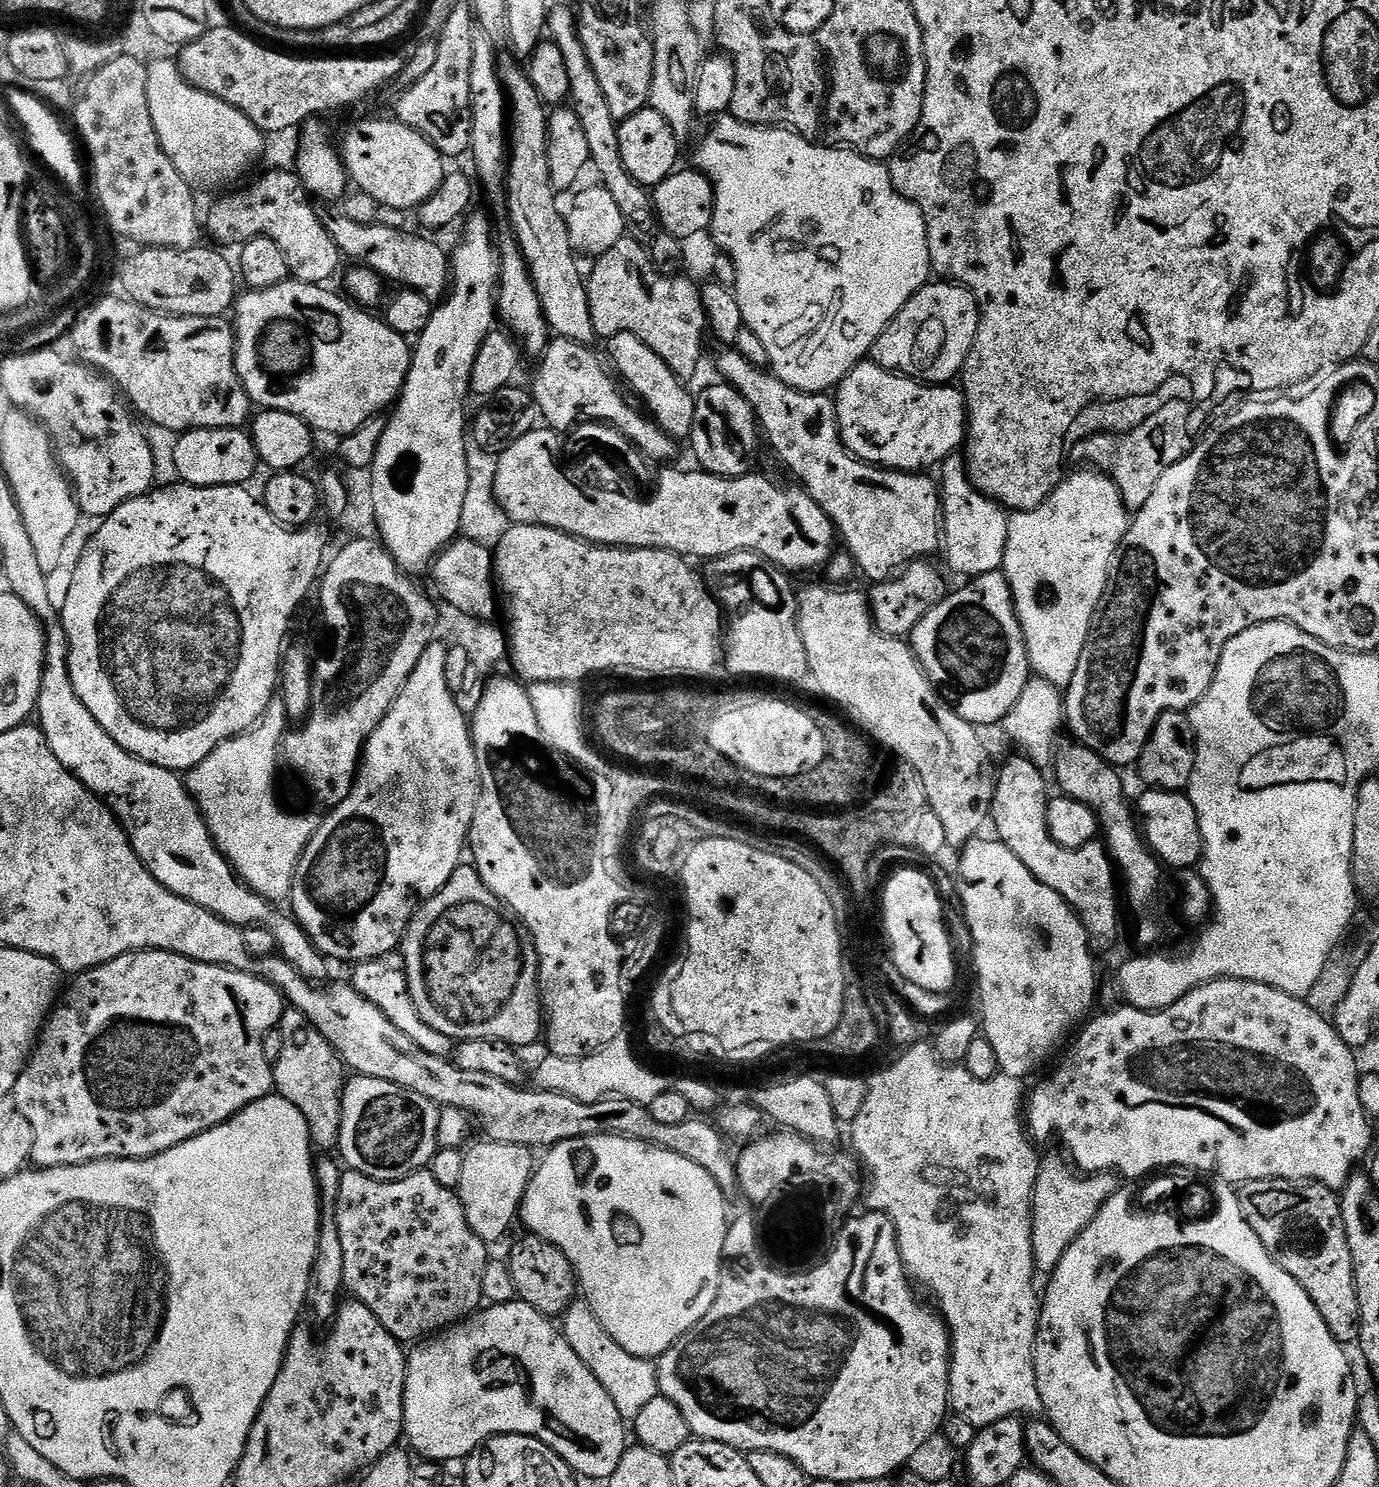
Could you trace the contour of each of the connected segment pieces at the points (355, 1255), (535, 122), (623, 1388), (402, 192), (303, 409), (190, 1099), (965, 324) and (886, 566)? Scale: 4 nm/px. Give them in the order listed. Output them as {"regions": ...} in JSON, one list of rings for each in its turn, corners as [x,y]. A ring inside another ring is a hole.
{"regions":[[[[421,1170],[401,1180],[375,1180],[361,1172],[345,1171],[340,1177],[336,1221],[346,1258],[345,1289],[353,1299],[370,1306],[374,1318],[401,1344],[412,1346],[443,1333],[481,1307],[482,1274],[486,1274],[490,1259],[489,1245],[470,1228],[459,1195],[442,1186],[431,1170]]],[[[501,51],[497,55],[496,69],[500,72],[500,85],[504,87],[509,107],[510,147],[506,191],[511,231],[520,244],[524,261],[528,264],[528,273],[532,275],[532,285],[542,302],[549,329],[565,340],[595,345],[598,337],[594,318],[590,314],[586,276],[583,271],[580,273],[578,253],[571,246],[568,222],[565,213],[560,213],[560,204],[556,201],[558,190],[550,178],[549,109],[522,67],[521,61],[511,51]]],[[[577,1302],[564,1313],[562,1331],[566,1342],[570,1342],[570,1350],[574,1350],[574,1354],[586,1362],[586,1370],[590,1370],[590,1374],[602,1382],[602,1388],[606,1394],[610,1394],[614,1406],[618,1406],[618,1414],[622,1414],[626,1422],[635,1421],[636,1416],[642,1414],[645,1406],[659,1393],[657,1365],[651,1359],[630,1354],[630,1350],[622,1350],[622,1346],[618,1346],[618,1342],[606,1334],[606,1326],[598,1322],[598,1314],[594,1314],[586,1302]]],[[[395,118],[358,121],[344,136],[342,155],[351,183],[386,207],[419,209],[446,175],[446,160],[439,150],[418,130]]],[[[290,278],[278,286],[248,290],[237,299],[234,305],[234,331],[236,333],[236,372],[240,375],[244,389],[257,409],[269,412],[285,412],[302,418],[308,427],[320,432],[333,432],[336,438],[349,436],[358,426],[362,426],[370,417],[381,415],[399,397],[404,389],[408,371],[412,365],[413,349],[402,333],[395,332],[387,322],[378,315],[371,316],[371,311],[345,298],[339,291],[331,292],[331,287],[318,284],[303,284],[301,280]]],[[[128,952],[89,972],[79,973],[72,985],[59,997],[32,1050],[27,1064],[16,1083],[15,1111],[34,1126],[34,1150],[31,1163],[37,1168],[74,1166],[95,1160],[145,1160],[162,1154],[190,1138],[209,1132],[230,1118],[234,1118],[246,1106],[258,1102],[273,1091],[273,1065],[264,1053],[266,1034],[278,1027],[284,1017],[286,1001],[283,992],[266,982],[261,976],[239,972],[236,968],[223,968],[220,964],[207,964],[186,958],[173,952]]],[[[929,282],[919,288],[914,298],[902,306],[878,342],[874,342],[871,363],[925,384],[947,385],[963,373],[964,363],[978,334],[980,305],[976,303],[975,294],[963,284],[936,283],[940,284]]],[[[724,350],[720,357],[716,360],[716,368],[721,372],[723,379],[731,384],[733,388],[737,388],[744,395],[748,401],[753,404],[756,410],[758,423],[762,429],[763,435],[772,443],[774,451],[780,455],[780,460],[797,476],[799,483],[802,485],[805,492],[809,492],[814,498],[814,502],[818,502],[818,506],[822,506],[822,510],[832,519],[833,524],[836,525],[837,533],[848,543],[847,549],[855,558],[862,572],[869,576],[869,581],[879,582],[881,580],[890,580],[893,576],[897,575],[905,566],[912,563],[914,560],[923,560],[931,557],[931,552],[936,547],[940,548],[942,544],[942,519],[941,519],[941,485],[931,480],[931,475],[921,474],[918,472],[895,472],[892,468],[882,468],[875,464],[867,464],[864,460],[858,459],[849,452],[848,448],[844,445],[844,441],[840,438],[840,425],[836,422],[836,402],[831,395],[822,392],[803,392],[797,388],[791,388],[786,382],[779,380],[767,367],[755,364],[747,360],[741,352],[735,350]]]]}

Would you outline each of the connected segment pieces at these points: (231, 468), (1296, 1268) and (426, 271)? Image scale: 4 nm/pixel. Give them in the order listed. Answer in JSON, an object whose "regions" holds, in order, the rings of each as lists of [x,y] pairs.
{"regions":[[[[193,428],[179,437],[172,452],[172,464],[181,481],[195,488],[247,485],[256,472],[256,443],[244,428]]],[[[1249,1180],[1239,1189],[1242,1214],[1248,1225],[1258,1234],[1262,1246],[1272,1258],[1310,1294],[1310,1302],[1318,1306],[1318,1314],[1322,1314],[1322,1322],[1326,1322],[1326,1330],[1339,1342],[1354,1343],[1360,1329],[1358,1314],[1358,1298],[1354,1282],[1354,1262],[1350,1258],[1350,1242],[1346,1238],[1346,1226],[1340,1209],[1340,1196],[1324,1184],[1297,1182],[1294,1180]]],[[[324,206],[319,209],[320,221],[339,246],[341,257],[348,259],[349,256],[352,262],[376,272],[385,281],[393,280],[396,284],[402,284],[398,286],[425,296],[431,302],[440,302],[447,297],[452,279],[452,265],[449,253],[444,253],[442,245],[419,236],[413,230],[391,229],[390,226],[378,223],[354,222],[338,212],[336,216],[332,208],[335,207]]]]}

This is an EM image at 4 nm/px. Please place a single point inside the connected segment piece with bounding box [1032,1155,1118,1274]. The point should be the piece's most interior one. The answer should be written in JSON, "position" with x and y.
{"position":[1064,1202]}

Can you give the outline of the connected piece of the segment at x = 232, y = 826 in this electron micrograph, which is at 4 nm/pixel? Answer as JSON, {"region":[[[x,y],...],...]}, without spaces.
{"region":[[[277,698],[255,728],[222,742],[186,776],[188,792],[208,823],[216,847],[232,863],[236,875],[269,902],[291,897],[300,855],[318,823],[315,815],[309,819],[281,815],[273,803],[272,768],[281,765],[281,748],[289,728],[288,711],[283,699]]]}

